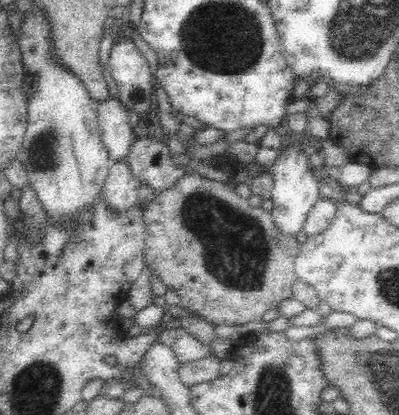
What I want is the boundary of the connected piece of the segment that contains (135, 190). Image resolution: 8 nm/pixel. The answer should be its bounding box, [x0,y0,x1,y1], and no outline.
[102,157,152,213]

